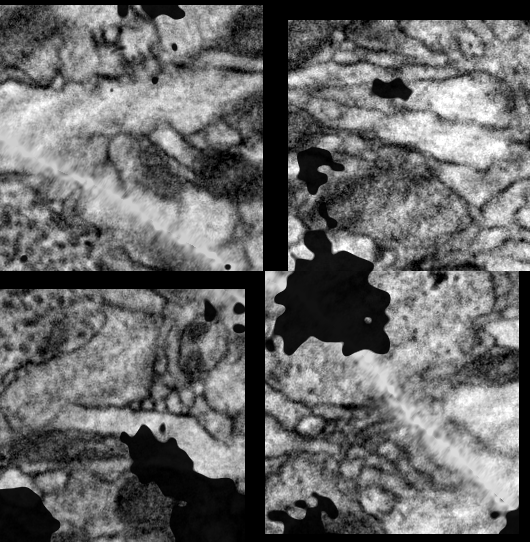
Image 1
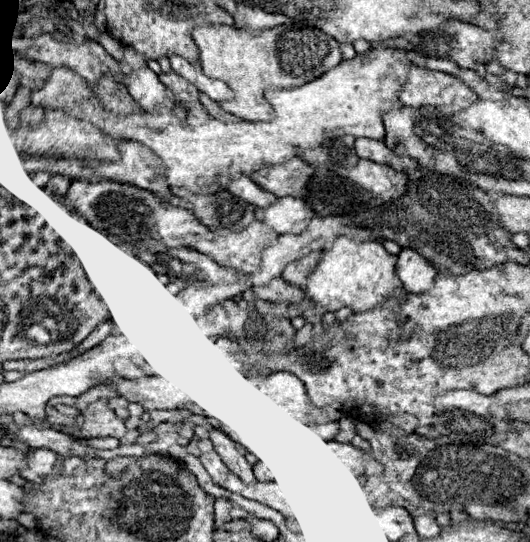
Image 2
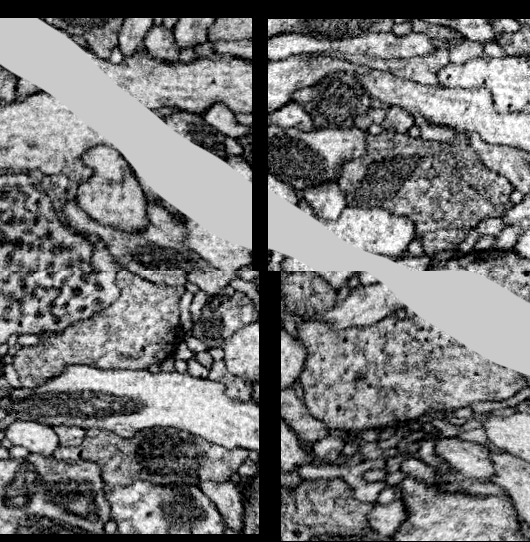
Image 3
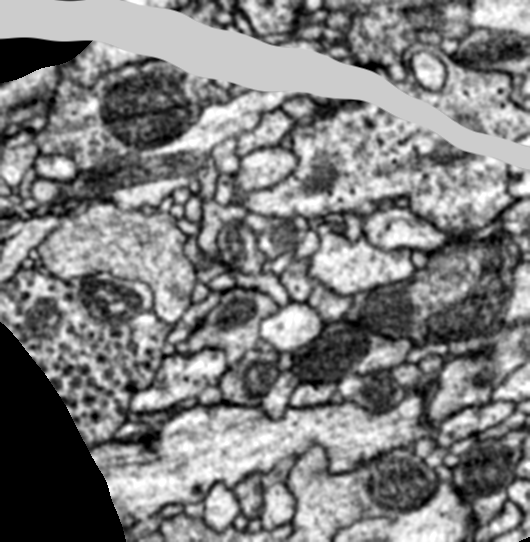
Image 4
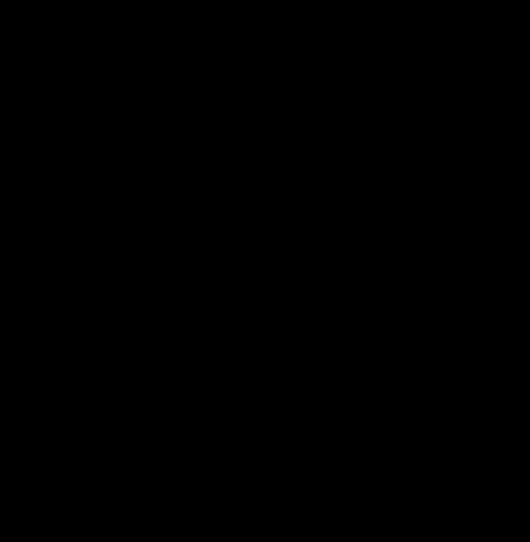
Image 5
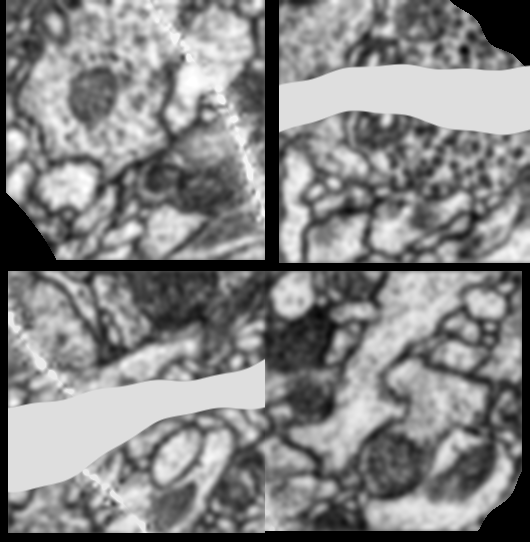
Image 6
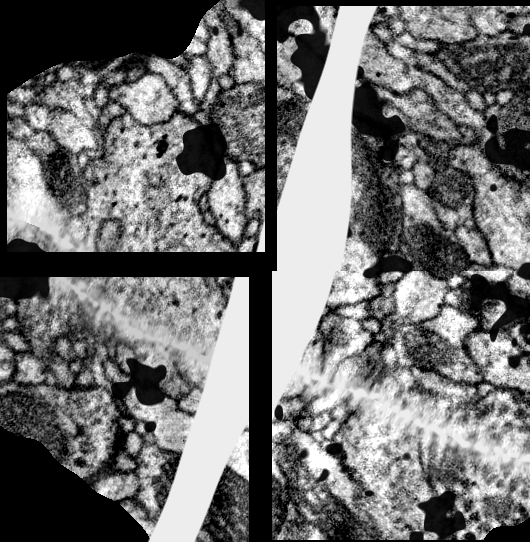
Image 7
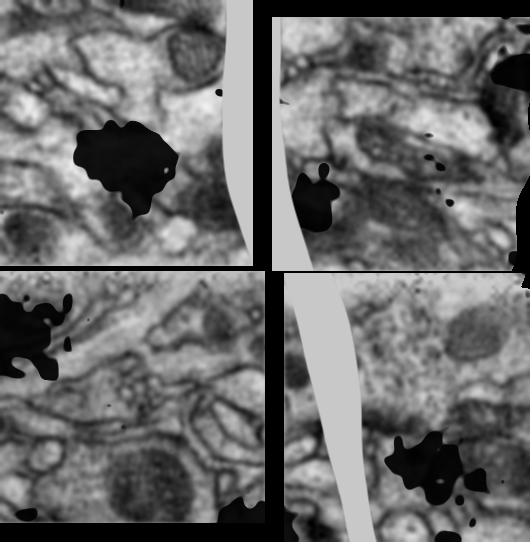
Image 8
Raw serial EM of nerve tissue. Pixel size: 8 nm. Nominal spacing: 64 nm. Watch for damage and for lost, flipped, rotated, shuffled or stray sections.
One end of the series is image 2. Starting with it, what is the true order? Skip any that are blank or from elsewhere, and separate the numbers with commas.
2, 8, 6, 4, 7, 1, 3

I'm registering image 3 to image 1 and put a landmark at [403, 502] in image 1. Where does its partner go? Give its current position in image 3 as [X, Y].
[427, 514]

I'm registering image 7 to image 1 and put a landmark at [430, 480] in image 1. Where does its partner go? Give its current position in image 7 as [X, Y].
[11, 317]

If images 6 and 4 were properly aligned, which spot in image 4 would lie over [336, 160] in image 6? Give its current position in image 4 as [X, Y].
[171, 288]

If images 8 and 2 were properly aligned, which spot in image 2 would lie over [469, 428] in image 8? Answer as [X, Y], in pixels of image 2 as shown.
[455, 433]

